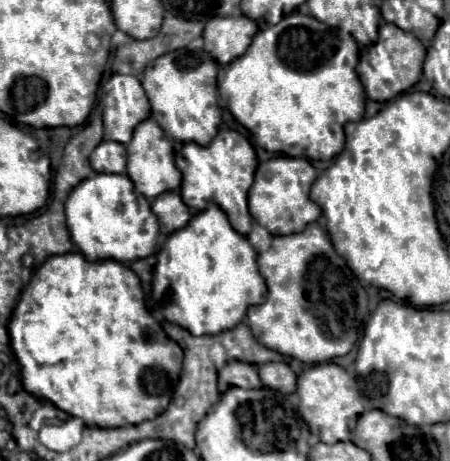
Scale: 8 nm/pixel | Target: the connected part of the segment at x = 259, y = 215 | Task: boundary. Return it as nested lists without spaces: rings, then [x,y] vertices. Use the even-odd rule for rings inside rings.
[[[286,155],[270,158],[256,170],[256,178],[248,196],[250,214],[258,224],[262,224],[274,236],[282,232],[302,232],[306,224],[316,222],[322,214],[320,206],[310,200],[310,186],[314,180],[316,180],[316,170],[306,158]]]

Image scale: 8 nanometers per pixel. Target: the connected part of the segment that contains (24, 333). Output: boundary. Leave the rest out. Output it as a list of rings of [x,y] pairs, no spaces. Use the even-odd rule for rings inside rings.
[[[80,252],[50,256],[34,272],[8,322],[8,332],[22,368],[24,388],[84,420],[88,426],[118,428],[156,418],[170,404],[170,374],[178,374],[182,368],[182,348],[166,336],[146,310],[140,278],[116,260],[90,262]]]

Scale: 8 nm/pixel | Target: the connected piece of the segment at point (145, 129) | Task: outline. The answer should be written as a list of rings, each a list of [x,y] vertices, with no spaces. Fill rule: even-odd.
[[[144,120],[142,124],[138,124],[138,128],[134,130],[134,138],[132,142],[126,146],[128,150],[128,166],[126,166],[126,174],[132,178],[134,188],[138,194],[146,196],[146,198],[156,198],[162,192],[168,190],[178,190],[180,182],[182,182],[182,174],[178,172],[176,164],[174,164],[174,148],[172,148],[172,140],[168,140],[162,132],[162,128],[152,120]]]

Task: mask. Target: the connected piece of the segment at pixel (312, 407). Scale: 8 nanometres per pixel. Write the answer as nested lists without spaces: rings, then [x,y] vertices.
[[[334,362],[314,364],[298,376],[298,396],[302,418],[312,434],[316,434],[326,444],[350,440],[350,432],[354,430],[356,420],[364,412],[362,396],[352,374],[348,374],[342,366]]]

